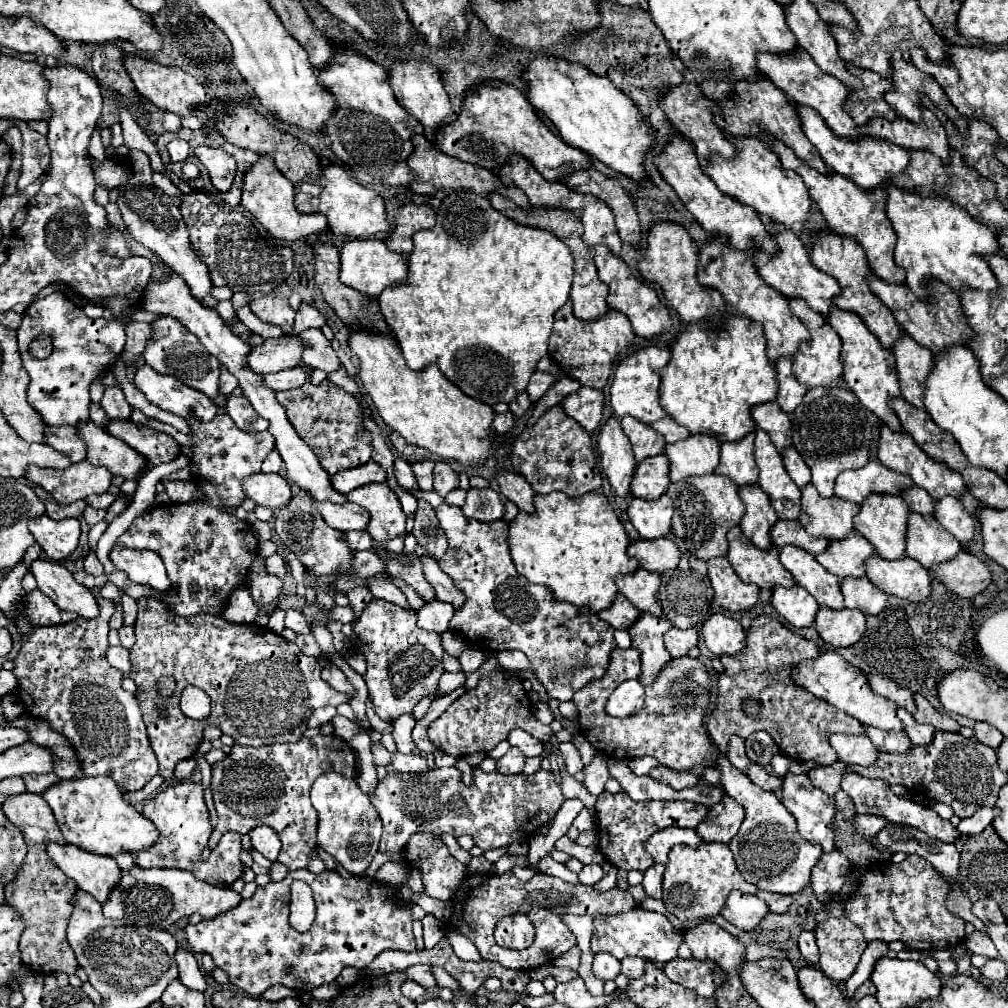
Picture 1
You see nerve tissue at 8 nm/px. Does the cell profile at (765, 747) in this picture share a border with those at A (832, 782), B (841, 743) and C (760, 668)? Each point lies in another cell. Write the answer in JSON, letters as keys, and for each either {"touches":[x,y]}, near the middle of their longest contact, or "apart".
{"A":"apart","B":"apart","C":{"touches":[768,734]}}

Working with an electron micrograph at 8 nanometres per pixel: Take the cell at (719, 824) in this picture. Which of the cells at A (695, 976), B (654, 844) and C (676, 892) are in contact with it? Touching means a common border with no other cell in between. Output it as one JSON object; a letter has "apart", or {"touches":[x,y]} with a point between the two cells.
{"A":"apart","B":{"touches":[697,834]},"C":{"touches":[714,841]}}

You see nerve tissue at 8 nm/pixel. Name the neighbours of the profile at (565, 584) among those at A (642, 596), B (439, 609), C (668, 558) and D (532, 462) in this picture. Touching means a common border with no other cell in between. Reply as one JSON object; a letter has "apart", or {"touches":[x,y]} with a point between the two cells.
{"A":{"touches":[622,573]},"B":"apart","C":{"touches":[632,556]},"D":{"touches":[566,493]}}

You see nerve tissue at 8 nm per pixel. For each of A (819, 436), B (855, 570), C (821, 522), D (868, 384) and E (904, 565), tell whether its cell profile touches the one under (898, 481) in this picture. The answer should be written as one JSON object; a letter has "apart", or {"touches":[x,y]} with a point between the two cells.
{"A":{"touches":[845,470]},"B":"apart","C":{"touches":[846,499]},"D":"apart","E":"apart"}

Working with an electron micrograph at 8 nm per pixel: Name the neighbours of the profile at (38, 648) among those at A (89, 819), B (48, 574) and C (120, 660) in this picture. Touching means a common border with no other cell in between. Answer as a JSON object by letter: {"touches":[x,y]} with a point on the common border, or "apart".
{"A":{"touches":[106,776]},"B":{"touches":[92,617]},"C":{"touches":[110,663]}}

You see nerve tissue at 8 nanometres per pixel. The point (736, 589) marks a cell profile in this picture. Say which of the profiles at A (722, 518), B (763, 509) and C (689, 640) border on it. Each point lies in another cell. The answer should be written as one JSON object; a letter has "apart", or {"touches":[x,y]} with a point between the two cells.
{"A":{"touches":[715,556]},"B":"apart","C":"apart"}

